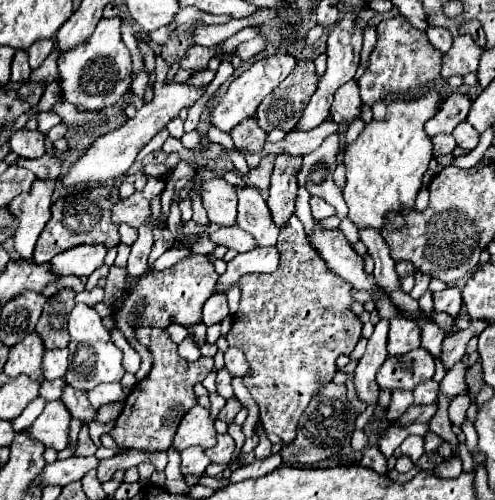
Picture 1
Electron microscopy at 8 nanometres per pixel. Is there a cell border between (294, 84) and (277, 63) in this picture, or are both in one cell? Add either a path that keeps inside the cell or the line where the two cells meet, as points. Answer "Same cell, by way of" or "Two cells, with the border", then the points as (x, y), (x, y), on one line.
Two cells, with the border (256, 118), (260, 102), (290, 75), (297, 61)

